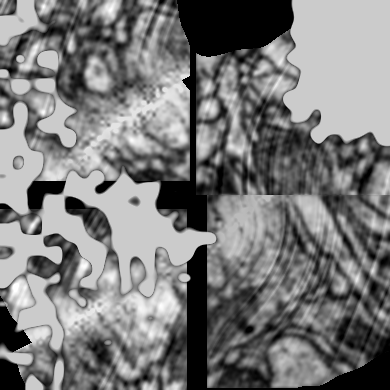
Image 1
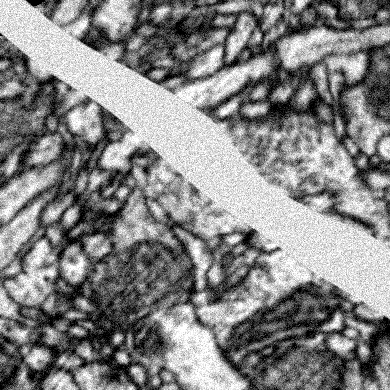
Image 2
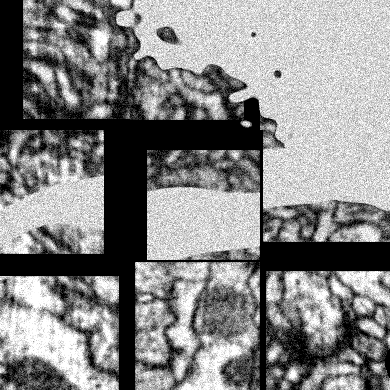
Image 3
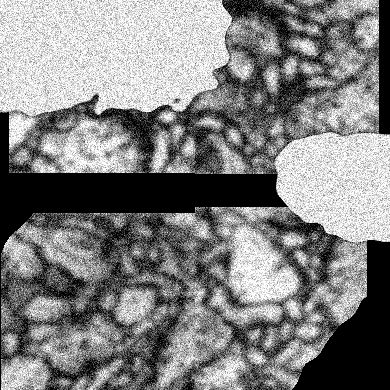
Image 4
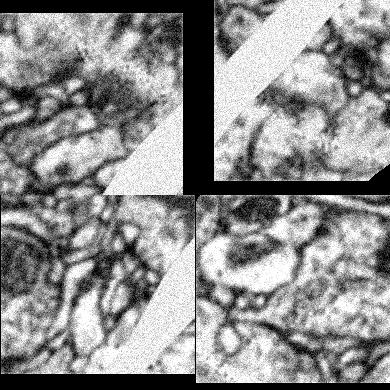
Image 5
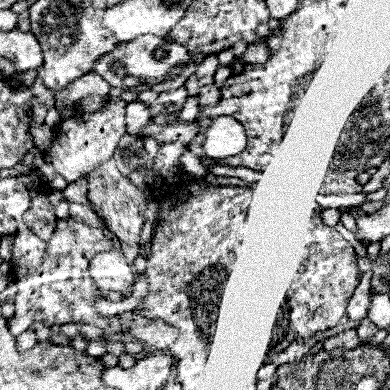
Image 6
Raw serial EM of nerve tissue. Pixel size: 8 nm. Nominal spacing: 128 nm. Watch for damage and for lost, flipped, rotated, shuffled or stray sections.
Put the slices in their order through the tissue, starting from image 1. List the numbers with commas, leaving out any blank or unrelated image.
1, 2, 3, 4, 5, 6

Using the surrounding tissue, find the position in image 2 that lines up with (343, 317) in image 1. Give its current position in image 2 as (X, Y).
(363, 89)

